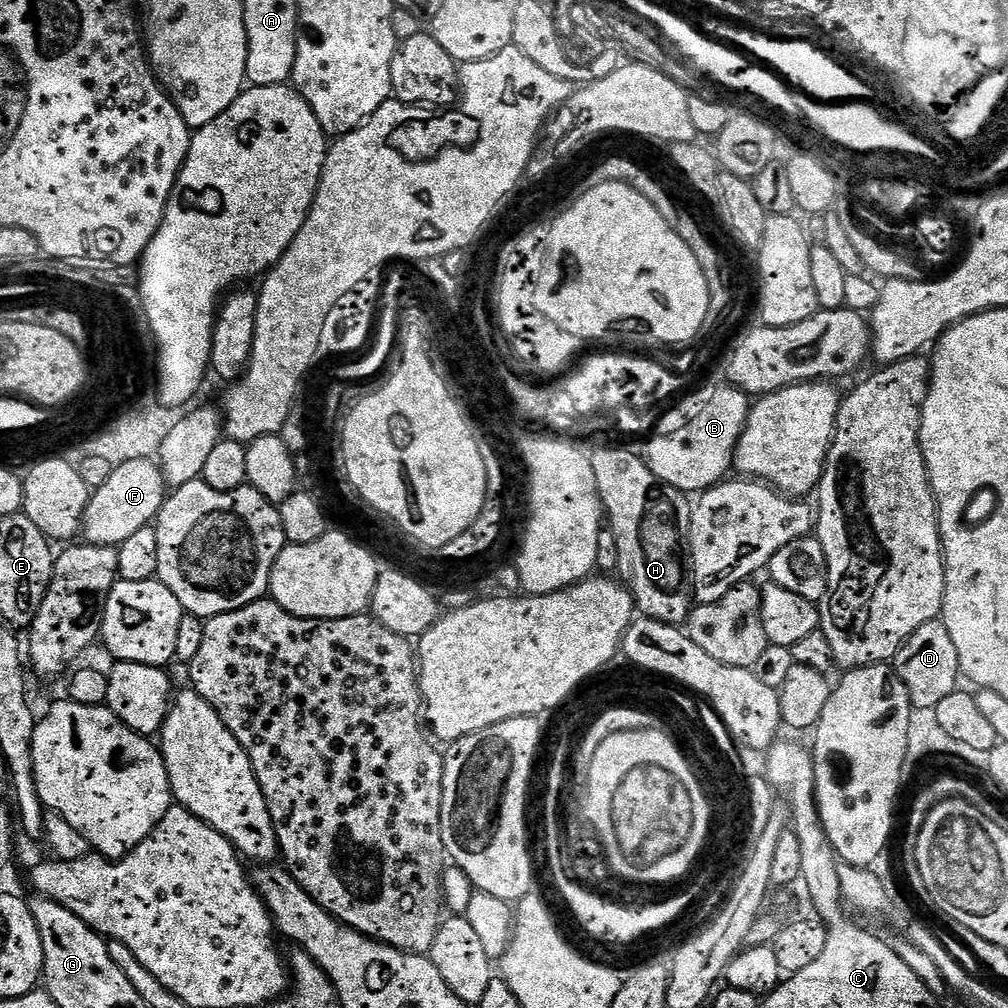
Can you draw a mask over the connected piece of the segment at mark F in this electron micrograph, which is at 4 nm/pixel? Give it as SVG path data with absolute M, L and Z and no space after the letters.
M155 459L115 465L109 480L88 497L82 525L83 539L90 544L119 546L126 542L126 538L130 538L130 534L138 534L138 530L149 527L155 521L165 499L164 474Z

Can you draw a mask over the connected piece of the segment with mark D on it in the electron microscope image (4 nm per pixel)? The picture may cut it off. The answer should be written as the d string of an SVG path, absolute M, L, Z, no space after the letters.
M940 618L926 622L926 626L918 626L918 630L910 634L908 641L895 654L894 667L910 694L913 709L916 710L935 710L942 698L957 691L959 684L956 683L961 683L962 680L958 649L950 638L950 630L946 630L944 621Z

